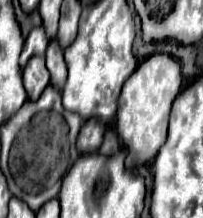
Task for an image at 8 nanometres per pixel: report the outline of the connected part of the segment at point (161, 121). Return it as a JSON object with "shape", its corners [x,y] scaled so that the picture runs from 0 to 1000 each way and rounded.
{"shape":[[[744,248],[704,275],[675,321],[626,358],[586,440],[586,505],[567,532],[567,596],[626,688],[626,761],[685,761],[754,743],[764,706],[823,633],[833,505],[901,385],[892,294],[833,248]]]}

